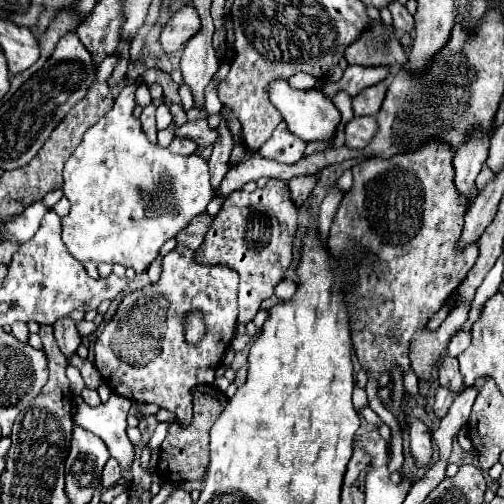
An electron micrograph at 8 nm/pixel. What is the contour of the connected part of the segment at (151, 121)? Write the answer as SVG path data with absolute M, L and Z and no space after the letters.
M152 104L144 108L144 112L140 116L140 122L142 122L142 130L146 132L148 140L154 144L156 142L156 130L158 128L156 128L156 118L154 118L154 106Z

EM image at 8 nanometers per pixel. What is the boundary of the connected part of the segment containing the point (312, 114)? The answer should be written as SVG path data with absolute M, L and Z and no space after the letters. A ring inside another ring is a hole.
M274 80L270 84L270 100L282 114L284 122L288 124L288 130L302 138L304 142L314 142L314 140L326 140L334 134L336 126L340 124L340 112L334 106L334 102L322 92L322 90L296 90L290 86L288 80Z

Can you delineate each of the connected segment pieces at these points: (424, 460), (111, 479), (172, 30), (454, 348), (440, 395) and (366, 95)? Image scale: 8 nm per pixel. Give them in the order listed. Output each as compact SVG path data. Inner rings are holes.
M412 420L408 426L408 434L410 434L410 450L414 452L416 466L428 470L428 466L432 464L432 456L434 456L432 432L428 430L424 422Z
M110 458L110 460L106 462L106 466L104 466L104 472L102 472L102 486L104 486L104 488L110 488L110 486L116 484L120 478L122 478L122 474L120 474L120 464L118 464L114 458Z
M184 6L172 16L172 20L162 28L160 44L166 52L178 52L188 38L200 30L200 16L194 6Z
M458 332L452 340L450 340L450 344L448 344L448 354L450 356L458 356L462 350L466 350L470 346L470 334L466 334L466 332Z
M440 386L438 392L436 392L436 396L434 396L434 406L432 406L434 416L436 418L444 418L446 412L448 412L448 408L450 408L450 404L452 404L452 400L454 400L454 394L450 390L446 390L446 388Z
M382 80L366 88L364 92L360 92L356 98L352 98L354 114L356 116L376 116L382 108L382 100L386 98L386 88L388 88L388 80Z

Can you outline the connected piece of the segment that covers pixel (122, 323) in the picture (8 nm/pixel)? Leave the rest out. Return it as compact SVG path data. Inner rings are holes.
M178 244L164 256L158 284L124 296L114 318L96 338L94 366L112 392L144 404L156 402L174 412L180 426L188 426L192 422L190 388L214 382L214 372L234 338L236 318L238 274L226 266L204 268L194 262L190 248ZM194 308L202 310L206 326L214 326L196 346L188 344L182 334L182 316Z

